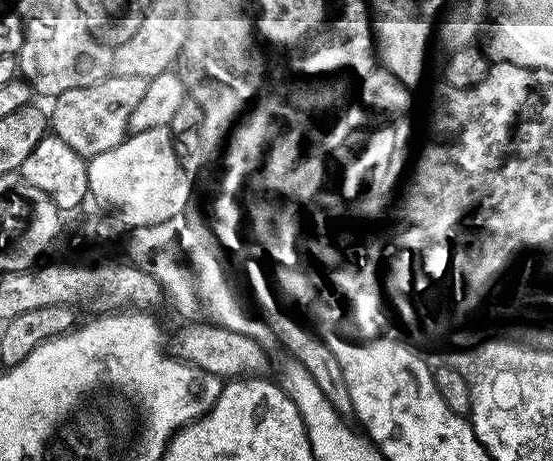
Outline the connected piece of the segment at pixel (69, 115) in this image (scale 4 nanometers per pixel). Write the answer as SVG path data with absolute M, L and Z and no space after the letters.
M117 73L102 77L92 85L73 87L73 91L65 91L61 96L54 98L53 129L69 143L69 147L80 151L98 151L115 145L115 129L121 128L122 125L124 128L125 118L133 111L133 107L137 107L137 99L145 95L148 82L148 78L140 73Z

